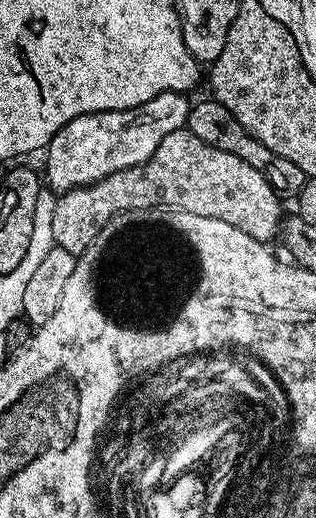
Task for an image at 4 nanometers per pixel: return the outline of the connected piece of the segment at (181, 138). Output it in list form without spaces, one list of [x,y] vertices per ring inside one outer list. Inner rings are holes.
[[[186,128],[177,132],[169,132],[161,144],[157,144],[157,152],[144,166],[125,168],[121,172],[113,172],[105,176],[101,181],[91,186],[76,186],[74,190],[66,191],[56,197],[53,208],[53,240],[55,245],[65,248],[65,252],[76,256],[83,254],[85,248],[109,224],[111,218],[118,214],[124,214],[130,210],[158,210],[170,208],[173,210],[184,210],[193,212],[197,216],[213,216],[225,220],[225,224],[233,224],[233,228],[241,228],[249,236],[258,238],[260,242],[270,243],[271,237],[278,235],[281,223],[285,217],[285,211],[279,207],[280,195],[275,189],[241,156],[233,156],[229,152],[221,152],[216,146],[205,144],[197,140]]]

